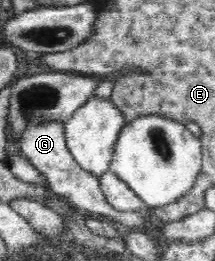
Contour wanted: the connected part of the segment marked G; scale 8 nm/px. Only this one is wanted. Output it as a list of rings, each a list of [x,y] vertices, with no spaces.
[[[40,121],[28,125],[24,129],[24,133],[20,135],[18,143],[20,144],[22,155],[29,159],[29,163],[34,165],[36,170],[44,174],[46,180],[48,180],[48,189],[56,197],[62,198],[86,215],[99,213],[110,218],[112,222],[117,222],[118,225],[130,226],[134,227],[134,230],[146,232],[149,227],[148,220],[139,209],[136,211],[117,211],[117,209],[114,209],[106,202],[106,197],[103,195],[99,185],[99,178],[78,166],[76,159],[72,157],[68,149],[63,122]]]

